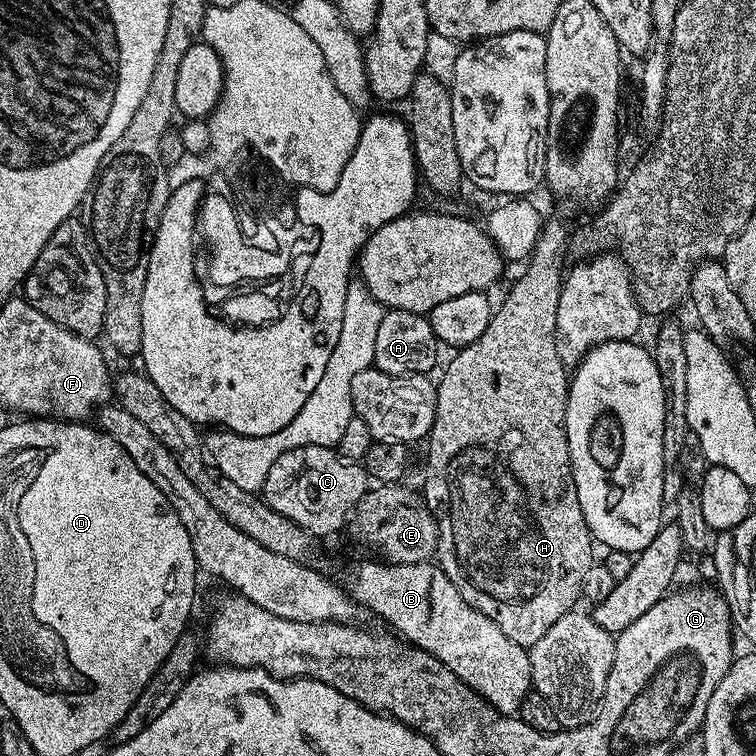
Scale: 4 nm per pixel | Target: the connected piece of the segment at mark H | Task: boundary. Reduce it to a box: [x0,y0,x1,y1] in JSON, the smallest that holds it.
[422,220,594,649]

